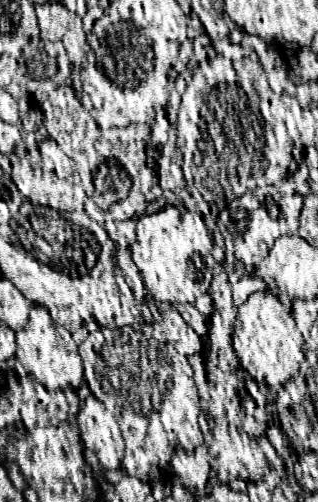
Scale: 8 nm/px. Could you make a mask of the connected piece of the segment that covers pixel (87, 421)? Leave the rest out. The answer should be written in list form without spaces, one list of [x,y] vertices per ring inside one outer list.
[[[88,396],[76,422],[86,448],[96,454],[98,462],[106,470],[118,470],[124,454],[124,438],[120,434],[116,416],[110,414],[100,400]]]

